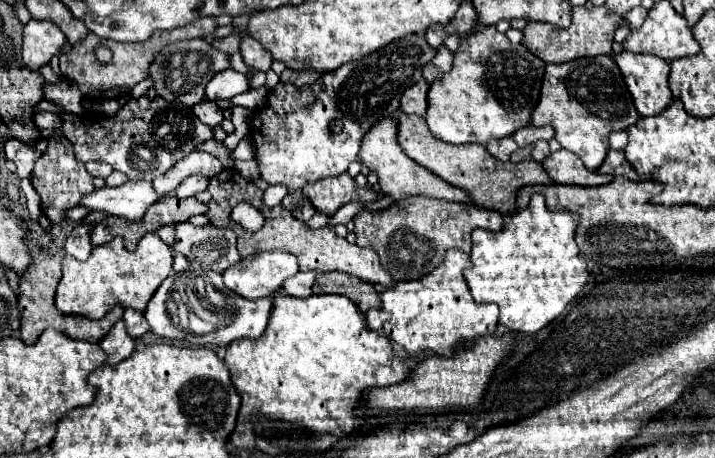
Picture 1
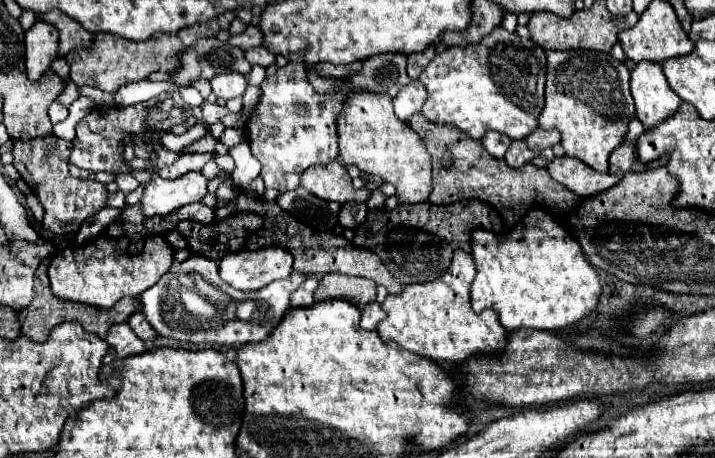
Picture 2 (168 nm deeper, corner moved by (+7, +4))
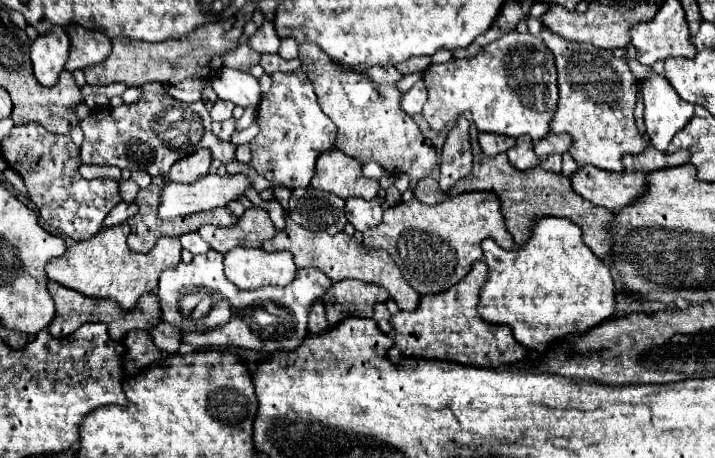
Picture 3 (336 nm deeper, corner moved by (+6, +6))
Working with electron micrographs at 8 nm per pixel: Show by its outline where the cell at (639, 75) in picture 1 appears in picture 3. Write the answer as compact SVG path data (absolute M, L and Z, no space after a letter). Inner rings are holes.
M650 71L646 79L642 79L640 89L646 105L644 121L650 143L656 149L666 151L670 139L692 119L694 105L680 101L672 85L668 85L668 79L654 71Z

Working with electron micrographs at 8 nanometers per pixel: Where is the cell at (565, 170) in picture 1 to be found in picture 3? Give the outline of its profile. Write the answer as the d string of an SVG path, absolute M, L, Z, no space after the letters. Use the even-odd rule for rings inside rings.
M584 165L570 175L572 189L586 201L616 211L628 205L646 189L644 173L608 173L594 165Z

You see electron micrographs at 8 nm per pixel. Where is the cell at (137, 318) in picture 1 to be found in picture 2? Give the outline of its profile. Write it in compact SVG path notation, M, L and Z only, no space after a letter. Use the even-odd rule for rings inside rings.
M135 313L135 315L129 319L129 325L131 325L131 329L137 333L139 339L143 339L143 341L153 341L153 339L157 339L157 331L147 323L147 319L145 319L143 313Z

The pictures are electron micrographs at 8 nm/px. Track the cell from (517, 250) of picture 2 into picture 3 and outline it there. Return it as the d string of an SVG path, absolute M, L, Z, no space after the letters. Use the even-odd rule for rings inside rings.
M538 217L532 227L530 239L522 247L502 249L492 239L486 239L482 241L482 251L488 265L488 281L484 283L478 301L480 317L488 323L510 325L516 341L520 341L532 351L542 353L552 345L552 341L560 341L560 337L586 333L600 321L608 319L616 309L616 291L610 267L602 265L600 259L582 243L582 231L572 221L556 217Z

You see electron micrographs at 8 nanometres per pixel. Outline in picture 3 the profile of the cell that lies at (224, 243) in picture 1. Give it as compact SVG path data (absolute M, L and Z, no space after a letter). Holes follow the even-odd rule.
M250 207L244 215L230 227L202 225L198 235L208 241L208 245L218 253L228 253L234 247L262 247L266 239L272 239L276 227L272 225L268 211L260 207Z

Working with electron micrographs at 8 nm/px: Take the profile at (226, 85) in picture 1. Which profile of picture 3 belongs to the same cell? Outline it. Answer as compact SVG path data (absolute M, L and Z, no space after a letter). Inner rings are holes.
M220 69L220 73L212 77L212 89L220 99L232 101L240 107L256 107L262 99L258 79L238 69Z

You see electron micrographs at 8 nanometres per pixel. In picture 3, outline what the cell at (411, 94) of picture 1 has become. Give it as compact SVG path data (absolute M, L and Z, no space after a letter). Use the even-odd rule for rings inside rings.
M418 81L408 93L402 95L402 109L406 115L418 115L424 107L424 101L426 101L426 89L424 83Z

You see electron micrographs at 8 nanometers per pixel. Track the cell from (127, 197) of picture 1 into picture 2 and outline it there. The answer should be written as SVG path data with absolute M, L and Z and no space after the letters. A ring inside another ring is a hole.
M199 171L185 173L177 179L163 179L157 173L145 185L141 203L147 217L169 215L189 203L197 203L207 195L209 179Z

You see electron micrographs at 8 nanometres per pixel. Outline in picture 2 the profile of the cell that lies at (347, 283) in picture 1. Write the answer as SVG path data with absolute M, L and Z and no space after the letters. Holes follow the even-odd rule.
M329 273L321 279L319 289L315 293L315 301L327 301L327 299L347 299L357 303L359 309L363 309L367 303L375 301L377 285L363 277L347 277L341 273Z

